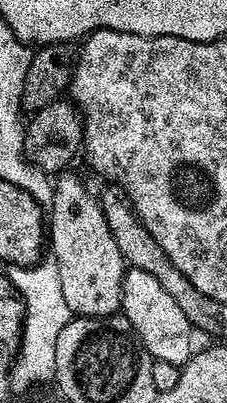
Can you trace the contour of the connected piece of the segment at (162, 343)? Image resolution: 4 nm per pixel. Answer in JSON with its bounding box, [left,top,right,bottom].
[121,268,195,366]

